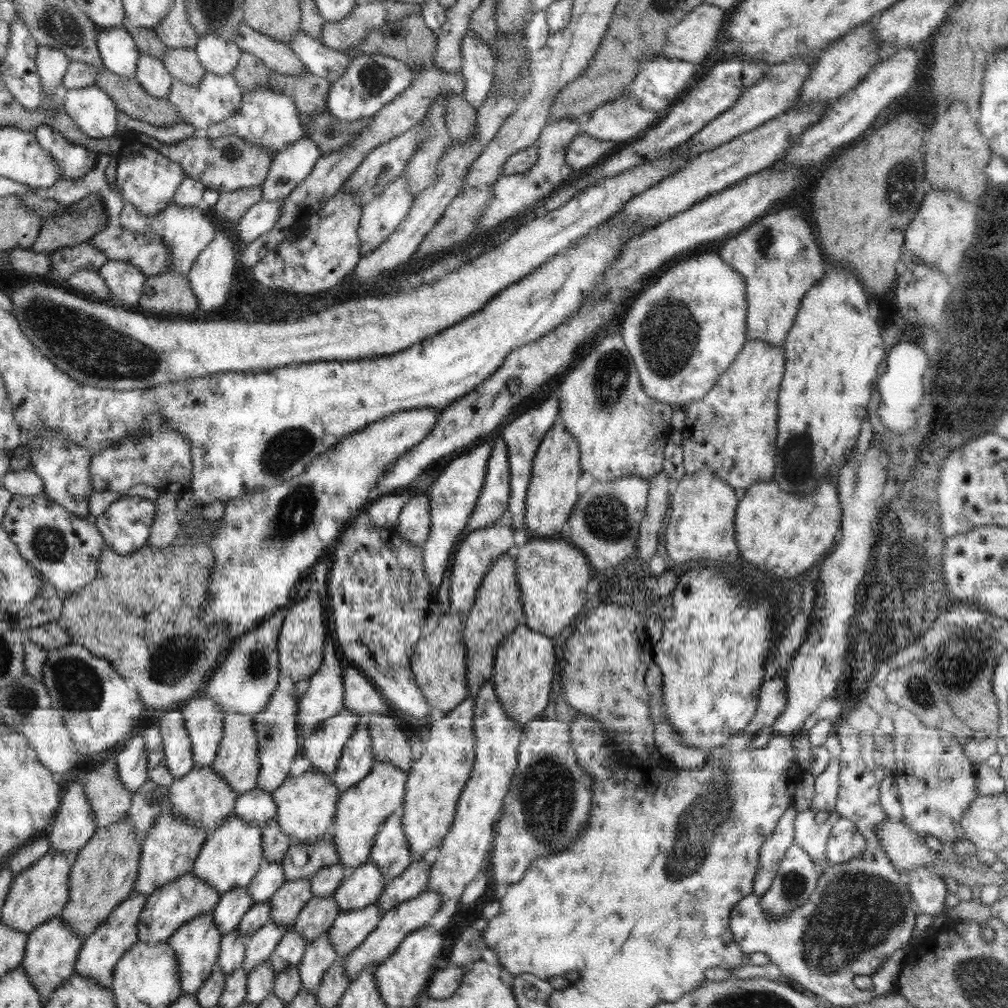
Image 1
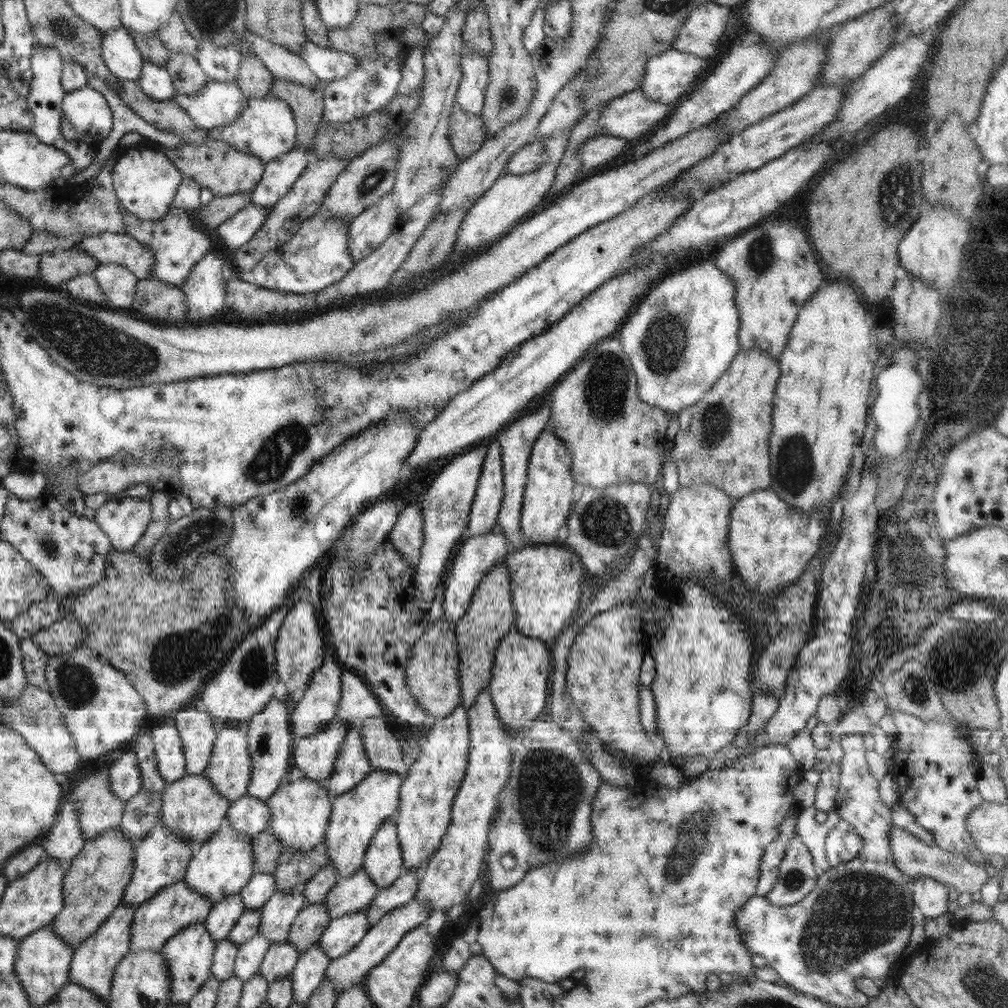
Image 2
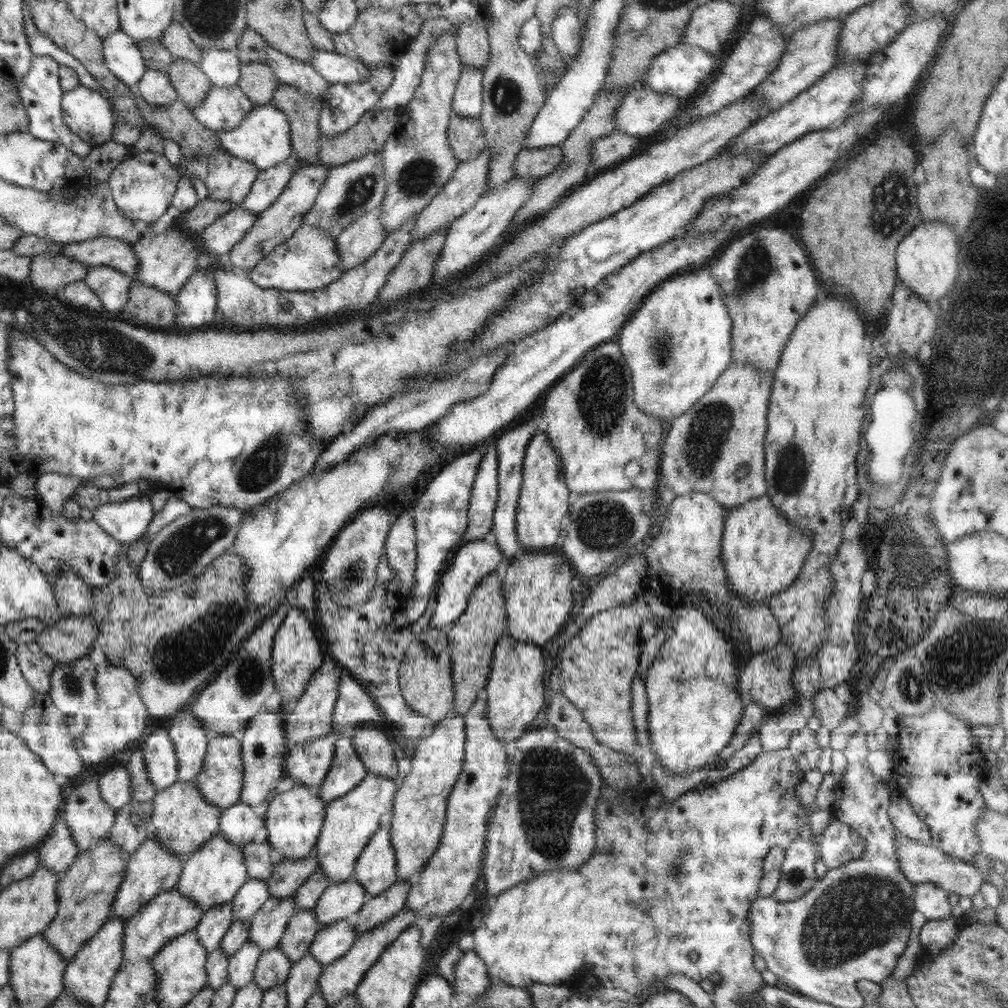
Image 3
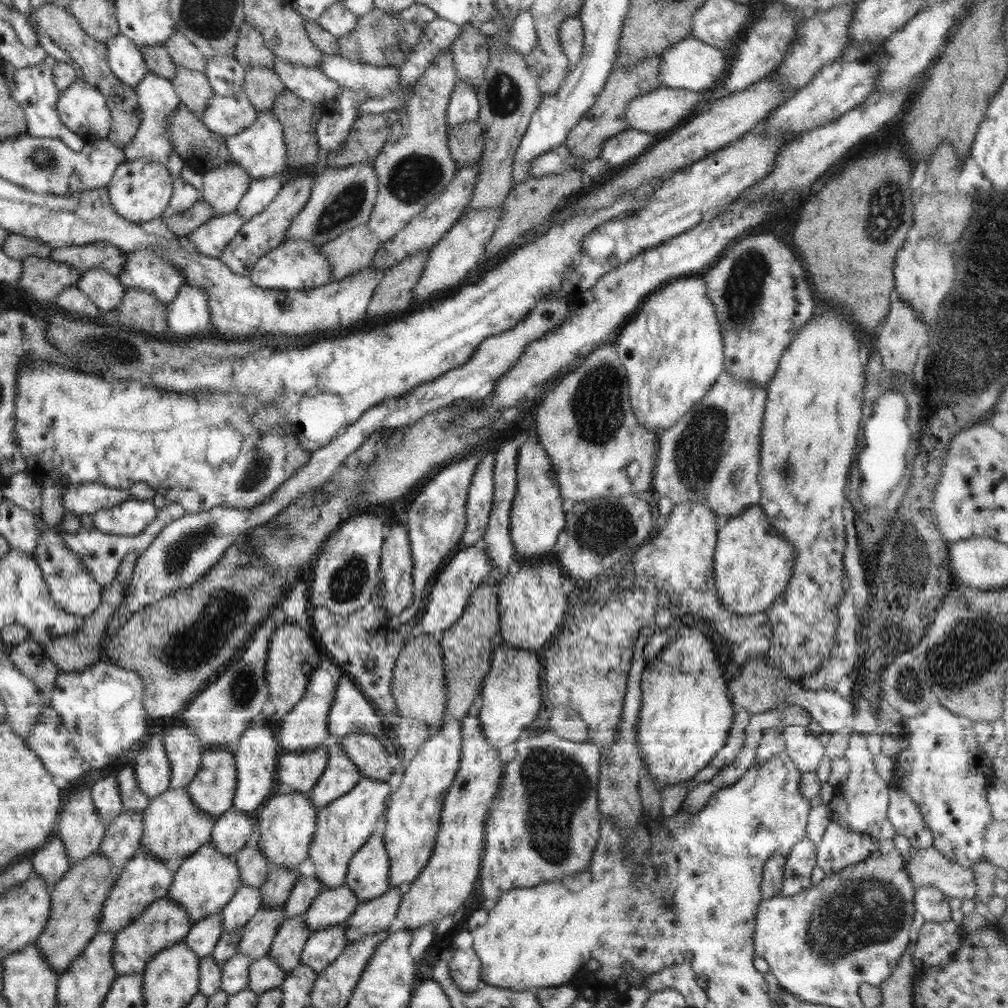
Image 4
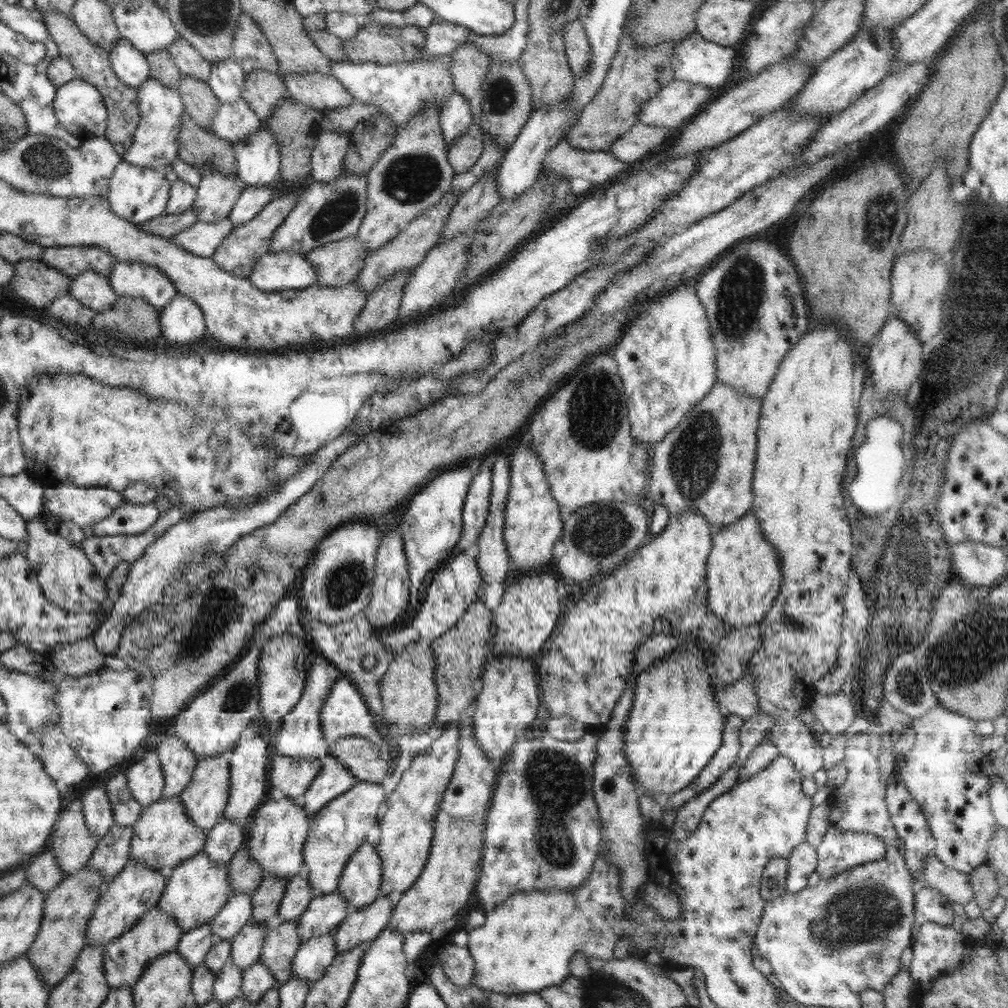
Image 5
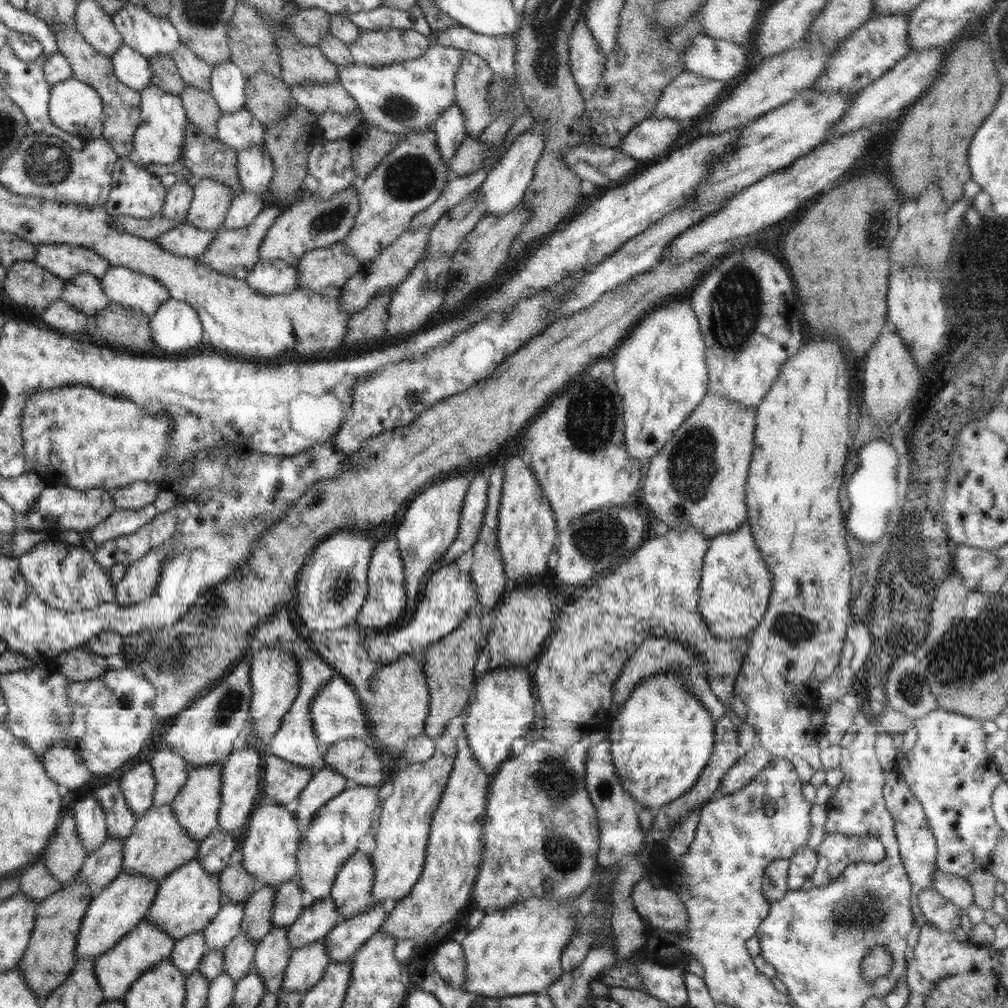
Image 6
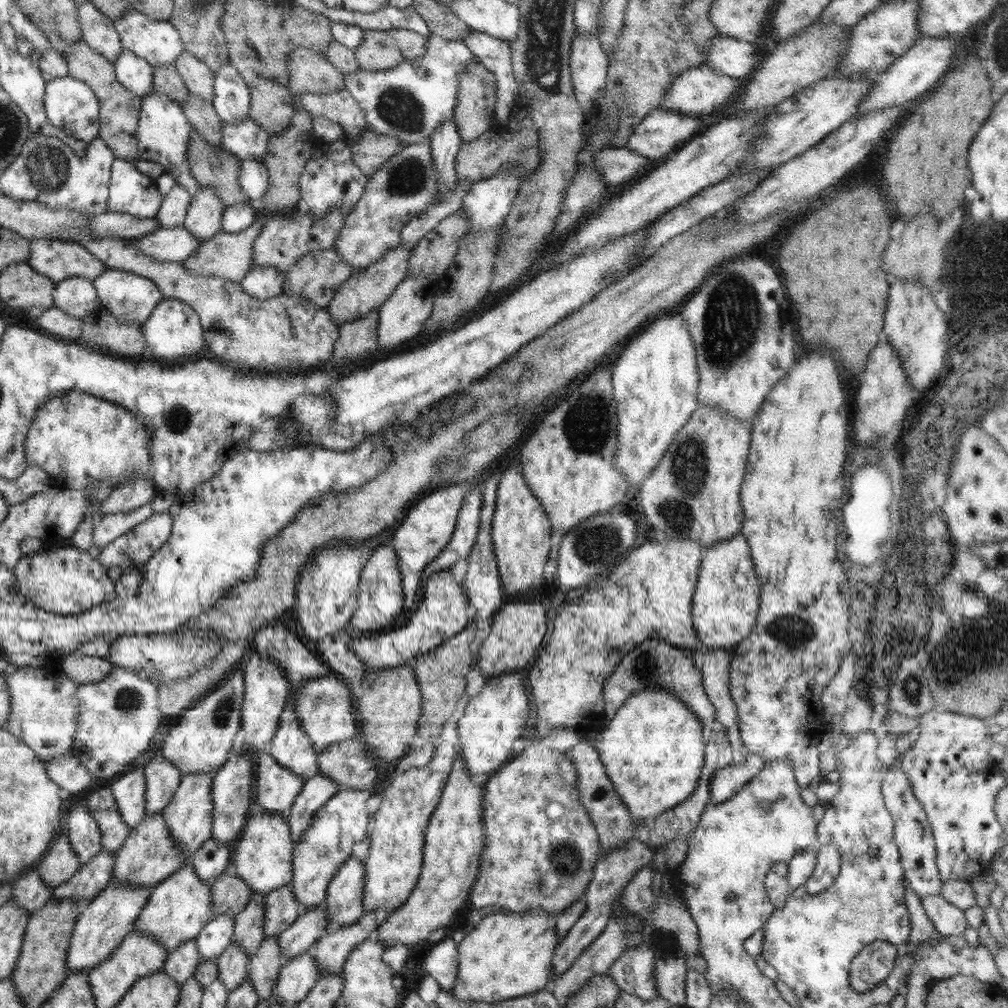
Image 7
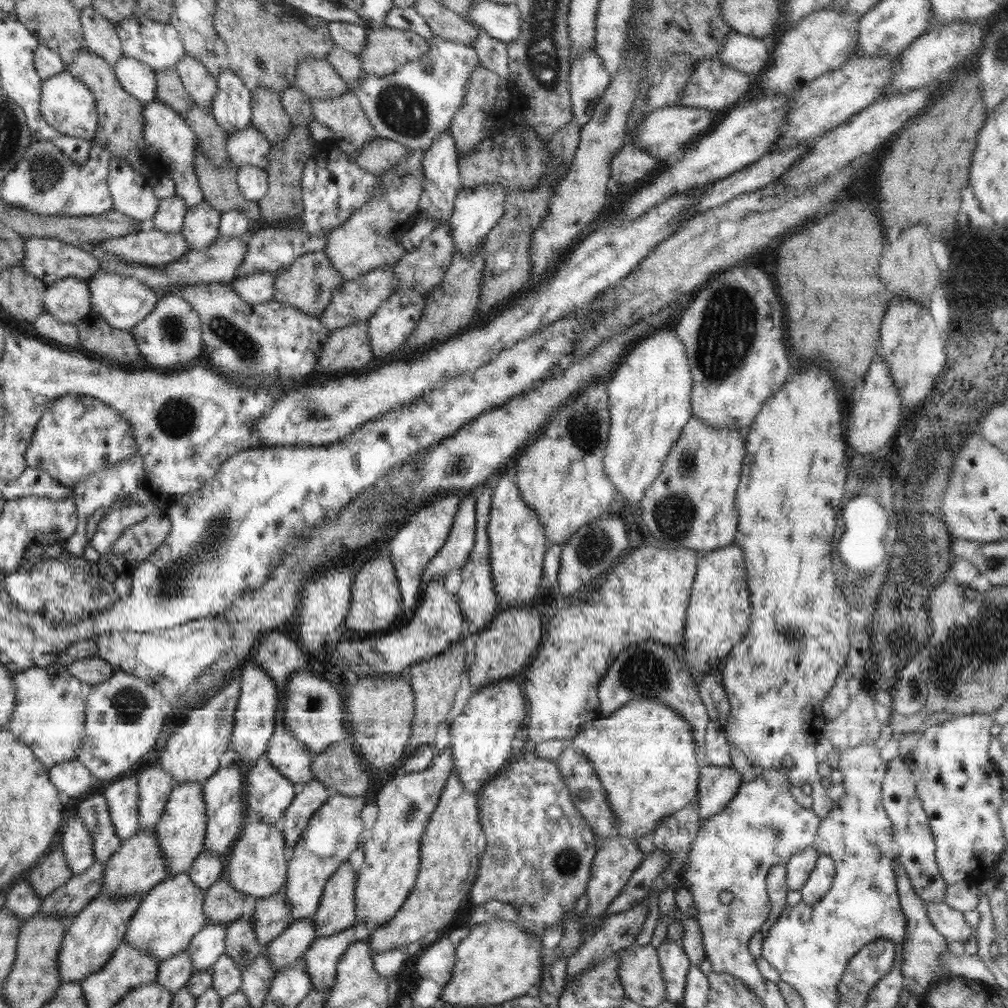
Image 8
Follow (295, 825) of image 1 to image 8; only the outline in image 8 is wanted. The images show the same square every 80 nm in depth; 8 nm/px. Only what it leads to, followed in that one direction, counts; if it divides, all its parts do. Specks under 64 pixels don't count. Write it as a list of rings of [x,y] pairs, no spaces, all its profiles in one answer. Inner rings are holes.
[[[258,821],[244,824],[232,853],[225,859],[226,867],[223,874],[229,883],[242,894],[255,896],[257,899],[276,894],[287,879],[287,862],[289,849],[284,842],[283,832],[280,833],[274,824]]]

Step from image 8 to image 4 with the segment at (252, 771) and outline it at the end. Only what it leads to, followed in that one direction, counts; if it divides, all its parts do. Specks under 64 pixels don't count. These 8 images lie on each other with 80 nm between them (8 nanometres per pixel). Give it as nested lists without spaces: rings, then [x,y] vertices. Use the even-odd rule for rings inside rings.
[[[329,745],[321,746],[310,751],[283,753],[277,760],[276,782],[278,786],[284,785],[292,789],[292,792],[309,793],[322,776],[322,771],[327,765]]]

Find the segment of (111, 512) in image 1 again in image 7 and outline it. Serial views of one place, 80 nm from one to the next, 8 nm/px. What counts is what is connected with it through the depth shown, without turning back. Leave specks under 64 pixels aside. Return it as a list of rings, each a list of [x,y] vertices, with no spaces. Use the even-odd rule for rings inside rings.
[[[151,503],[139,506],[128,512],[104,515],[93,531],[93,545],[102,550],[109,542],[127,533],[137,524],[147,521],[152,516]]]

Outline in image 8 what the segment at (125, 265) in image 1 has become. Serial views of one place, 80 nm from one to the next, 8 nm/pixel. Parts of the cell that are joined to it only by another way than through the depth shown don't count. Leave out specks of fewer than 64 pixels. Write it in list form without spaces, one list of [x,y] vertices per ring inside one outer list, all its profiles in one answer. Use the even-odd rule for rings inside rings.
[[[74,277],[54,281],[42,294],[44,313],[60,322],[76,323],[92,313],[92,299],[87,281]]]

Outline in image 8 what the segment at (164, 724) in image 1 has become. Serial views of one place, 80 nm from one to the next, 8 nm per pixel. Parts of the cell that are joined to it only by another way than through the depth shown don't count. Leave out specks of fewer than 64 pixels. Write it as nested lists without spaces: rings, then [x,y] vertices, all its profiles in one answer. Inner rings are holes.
[[[136,775],[117,779],[103,791],[108,801],[108,812],[121,842],[139,830],[138,782]]]

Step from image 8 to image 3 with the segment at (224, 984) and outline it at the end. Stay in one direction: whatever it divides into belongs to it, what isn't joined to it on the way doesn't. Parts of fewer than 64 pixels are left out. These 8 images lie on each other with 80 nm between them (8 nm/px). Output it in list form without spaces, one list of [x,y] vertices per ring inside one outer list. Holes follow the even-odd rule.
[[[295,894],[286,898],[270,898],[260,907],[260,910],[250,919],[250,934],[248,940],[261,952],[266,952],[279,944],[286,932],[287,922],[298,908],[295,905]]]

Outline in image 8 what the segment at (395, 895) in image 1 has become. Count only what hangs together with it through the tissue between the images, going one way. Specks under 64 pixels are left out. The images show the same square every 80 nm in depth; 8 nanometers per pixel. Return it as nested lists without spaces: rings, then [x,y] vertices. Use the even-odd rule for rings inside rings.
[[[360,922],[332,936],[314,939],[310,943],[309,949],[302,956],[307,968],[307,973],[310,975],[312,981],[312,989],[323,990],[331,988],[331,986],[335,984],[338,961],[342,954],[346,952],[346,947],[352,943],[358,943],[360,940],[368,939],[370,934],[372,934],[372,931],[368,930],[366,922]]]

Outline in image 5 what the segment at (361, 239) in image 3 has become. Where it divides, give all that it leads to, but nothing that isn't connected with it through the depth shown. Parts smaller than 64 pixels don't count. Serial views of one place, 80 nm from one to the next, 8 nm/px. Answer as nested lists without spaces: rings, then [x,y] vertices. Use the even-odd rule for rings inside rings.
[[[356,234],[312,249],[307,260],[317,270],[316,285],[336,288],[355,280],[369,254],[370,250]]]

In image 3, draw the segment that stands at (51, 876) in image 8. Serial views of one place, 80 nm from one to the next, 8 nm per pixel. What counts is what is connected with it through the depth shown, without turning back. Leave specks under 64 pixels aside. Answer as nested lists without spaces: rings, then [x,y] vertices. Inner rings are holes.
[[[100,779],[90,780],[74,788],[61,809],[61,816],[70,829],[79,852],[90,850],[107,838],[116,818],[117,811],[104,803],[98,784]]]

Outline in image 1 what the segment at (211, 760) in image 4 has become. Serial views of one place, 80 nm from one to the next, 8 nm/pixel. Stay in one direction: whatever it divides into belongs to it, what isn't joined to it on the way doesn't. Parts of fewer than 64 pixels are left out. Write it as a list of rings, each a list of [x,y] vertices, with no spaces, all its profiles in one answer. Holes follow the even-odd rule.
[[[234,712],[228,713],[224,718],[224,734],[211,767],[216,774],[225,778],[232,791],[238,793],[238,795],[253,790],[258,784],[258,773],[261,767],[258,753],[258,741],[254,731],[254,716],[248,717]]]

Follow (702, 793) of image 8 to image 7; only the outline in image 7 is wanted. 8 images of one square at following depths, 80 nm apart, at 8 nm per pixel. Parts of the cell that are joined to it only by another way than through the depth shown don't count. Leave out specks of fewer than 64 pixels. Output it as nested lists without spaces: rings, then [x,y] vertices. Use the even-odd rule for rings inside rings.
[[[749,753],[744,764],[732,764],[715,770],[712,779],[712,798],[708,803],[718,804],[736,795],[766,766],[761,756]]]

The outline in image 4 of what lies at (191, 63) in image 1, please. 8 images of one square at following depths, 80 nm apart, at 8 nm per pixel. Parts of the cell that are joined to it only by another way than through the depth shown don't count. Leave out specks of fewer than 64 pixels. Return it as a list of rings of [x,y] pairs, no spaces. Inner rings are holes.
[[[183,66],[176,67],[177,73],[171,81],[177,95],[187,109],[196,117],[202,117],[209,100],[215,95],[205,73],[194,72]]]

